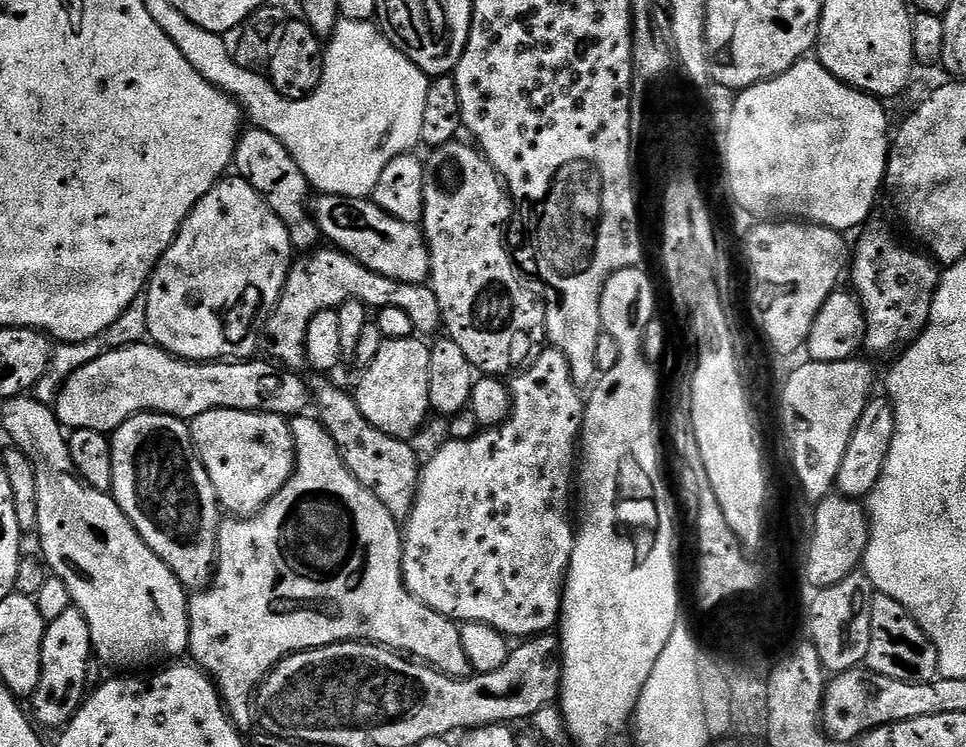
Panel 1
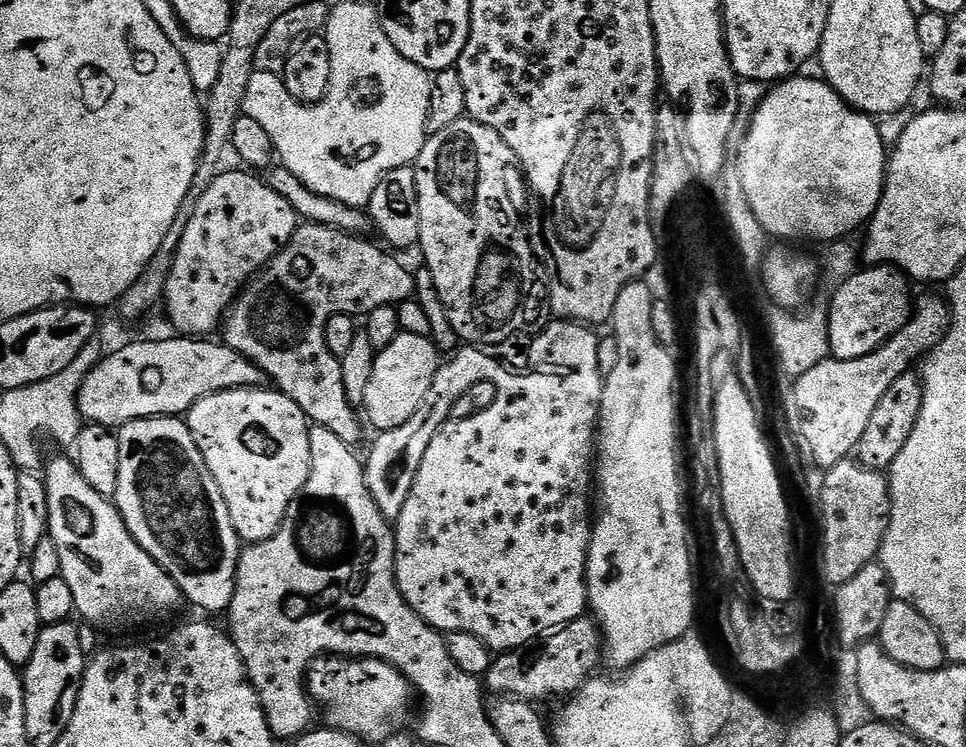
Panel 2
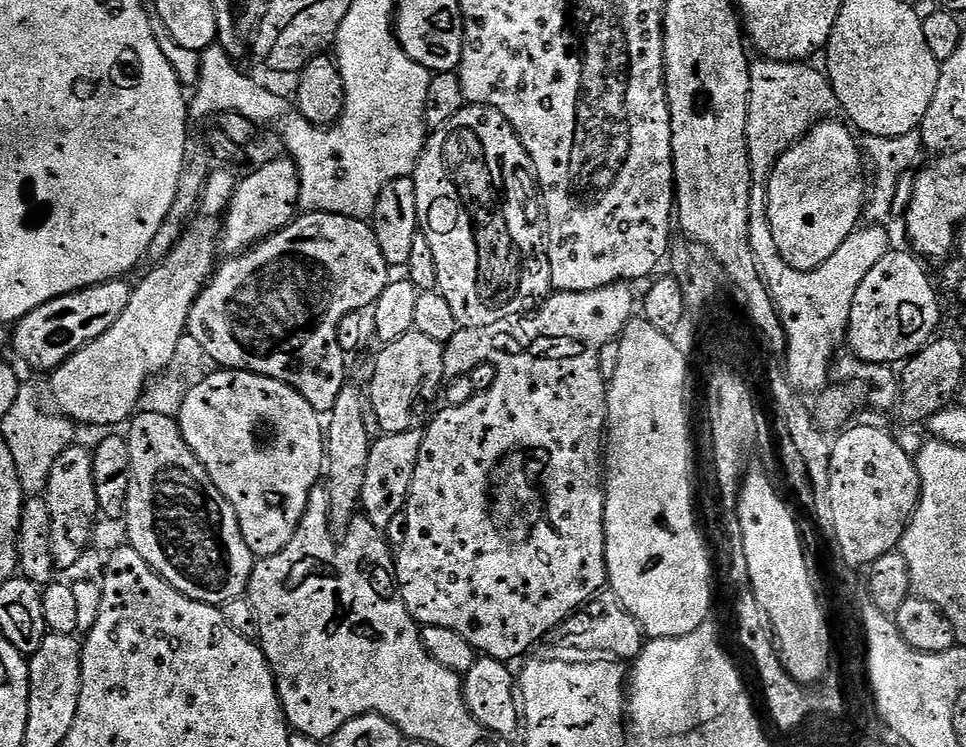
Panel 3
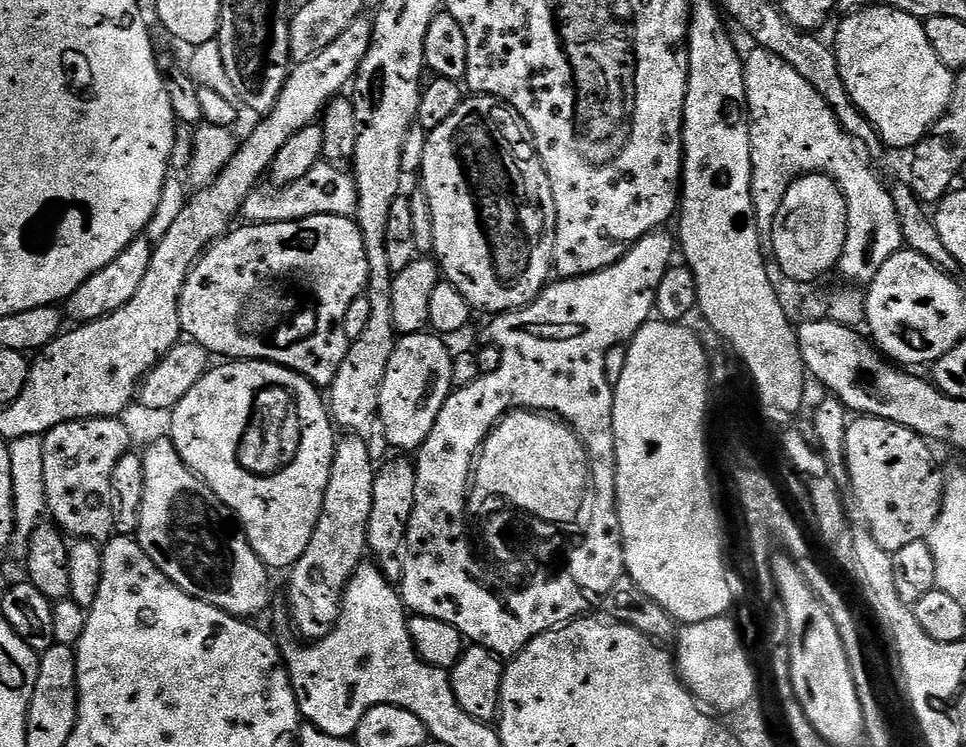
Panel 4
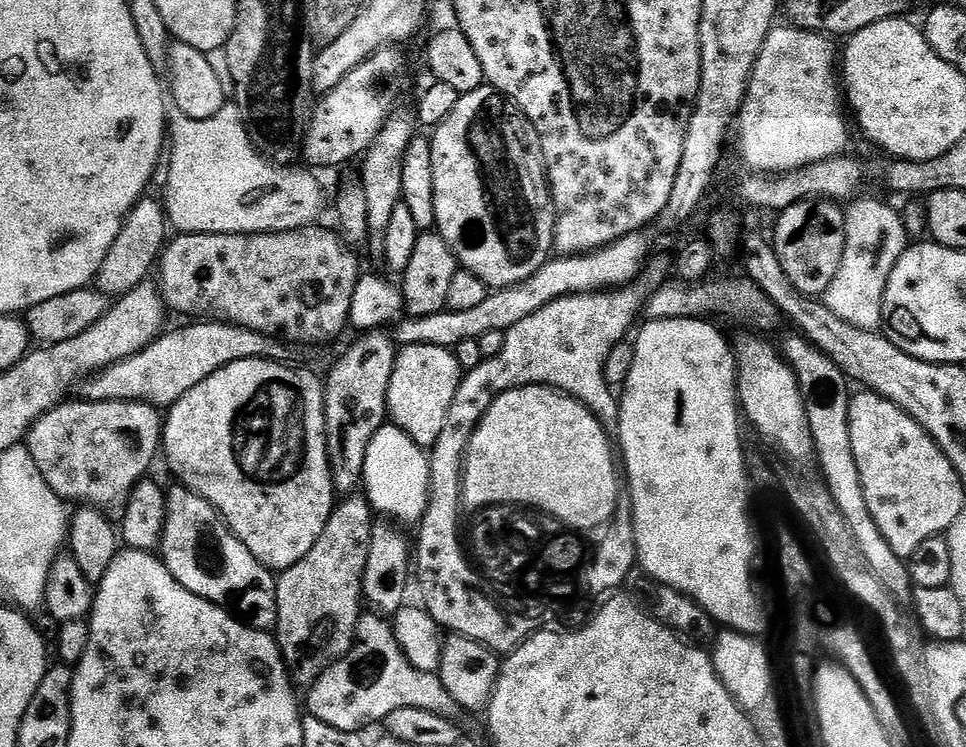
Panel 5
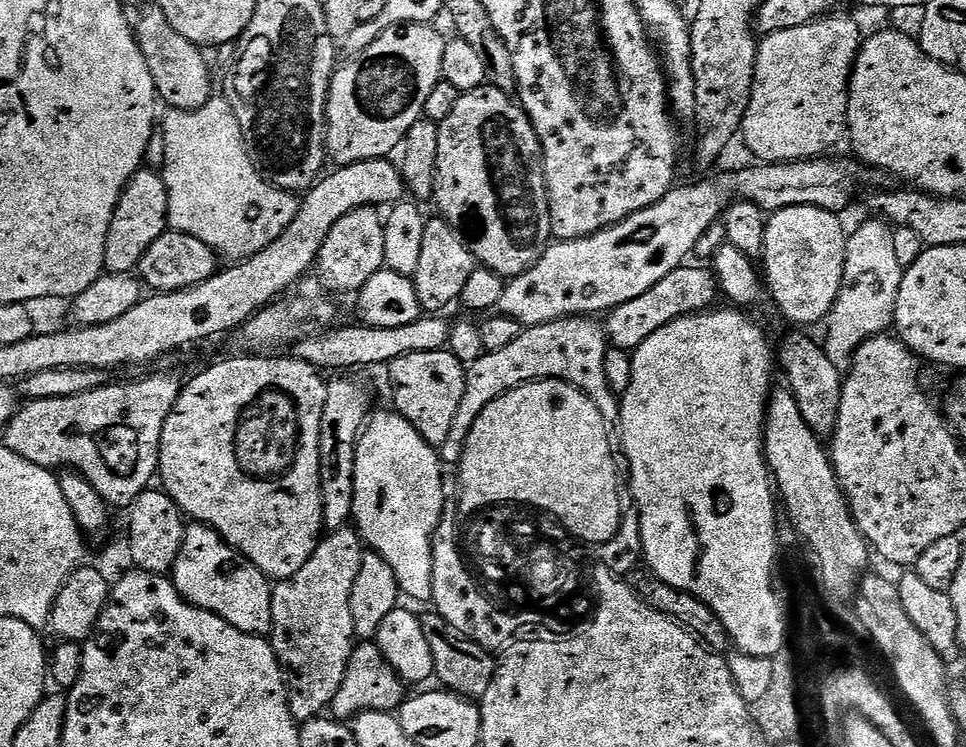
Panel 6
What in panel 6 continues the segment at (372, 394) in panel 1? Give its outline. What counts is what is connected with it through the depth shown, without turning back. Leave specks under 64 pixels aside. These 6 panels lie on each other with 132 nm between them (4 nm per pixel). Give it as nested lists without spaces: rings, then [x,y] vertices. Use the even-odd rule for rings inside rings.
[[[445,350],[406,354],[392,361],[390,371],[392,388],[396,391],[395,411],[406,417],[433,448],[443,448],[446,438],[450,438],[450,428],[466,390],[468,378],[465,365],[460,364],[452,352]]]

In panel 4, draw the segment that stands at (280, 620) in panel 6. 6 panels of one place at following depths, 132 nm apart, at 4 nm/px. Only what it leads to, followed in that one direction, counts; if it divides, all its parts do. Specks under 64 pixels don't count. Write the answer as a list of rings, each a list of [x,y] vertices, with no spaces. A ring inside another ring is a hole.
[[[344,434],[337,439],[336,449],[334,450],[334,458],[330,466],[330,482],[326,482],[326,494],[322,502],[322,514],[318,518],[318,526],[314,526],[314,534],[310,538],[310,546],[306,546],[306,550],[302,554],[302,558],[298,558],[298,562],[293,564],[288,576],[288,612],[292,615],[292,624],[301,632],[299,635],[305,641],[315,642],[326,638],[326,634],[330,634],[330,630],[334,630],[334,626],[340,617],[340,599],[344,596],[346,586],[350,582],[350,578],[354,574],[356,567],[365,559],[368,552],[368,527],[370,526],[370,506],[374,506],[374,482],[378,471],[377,465],[372,465],[372,452],[368,449],[368,444],[363,440],[360,434]]]

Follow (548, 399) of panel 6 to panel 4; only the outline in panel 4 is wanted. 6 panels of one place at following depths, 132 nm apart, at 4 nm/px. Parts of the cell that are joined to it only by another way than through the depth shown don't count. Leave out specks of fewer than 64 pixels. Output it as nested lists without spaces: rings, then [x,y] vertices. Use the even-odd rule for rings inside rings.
[[[527,410],[510,412],[484,440],[473,469],[469,496],[476,500],[476,496],[492,496],[492,492],[504,492],[504,496],[512,496],[516,504],[524,504],[524,508],[532,508],[532,512],[540,512],[540,516],[548,516],[548,520],[568,520],[568,516],[573,516],[576,504],[579,504],[585,453],[584,444],[563,421]]]

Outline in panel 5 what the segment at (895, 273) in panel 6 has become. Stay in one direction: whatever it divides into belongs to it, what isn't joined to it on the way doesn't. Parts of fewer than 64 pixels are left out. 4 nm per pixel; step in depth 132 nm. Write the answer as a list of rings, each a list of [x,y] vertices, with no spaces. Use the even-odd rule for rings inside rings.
[[[872,198],[855,199],[845,209],[844,229],[846,246],[843,248],[842,265],[822,297],[825,306],[859,329],[875,331],[882,323],[885,288],[898,258],[910,246],[910,237],[903,217],[896,209],[888,208]]]

